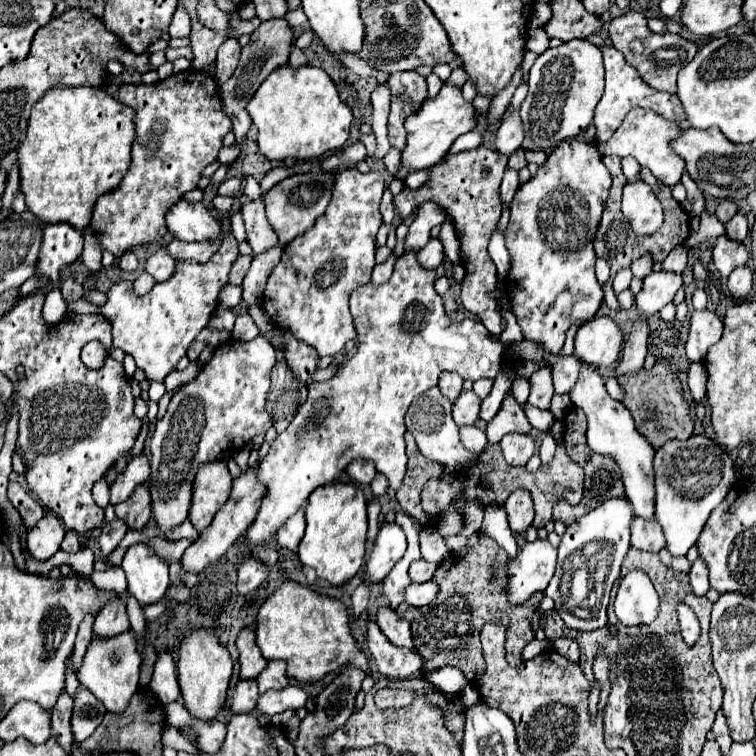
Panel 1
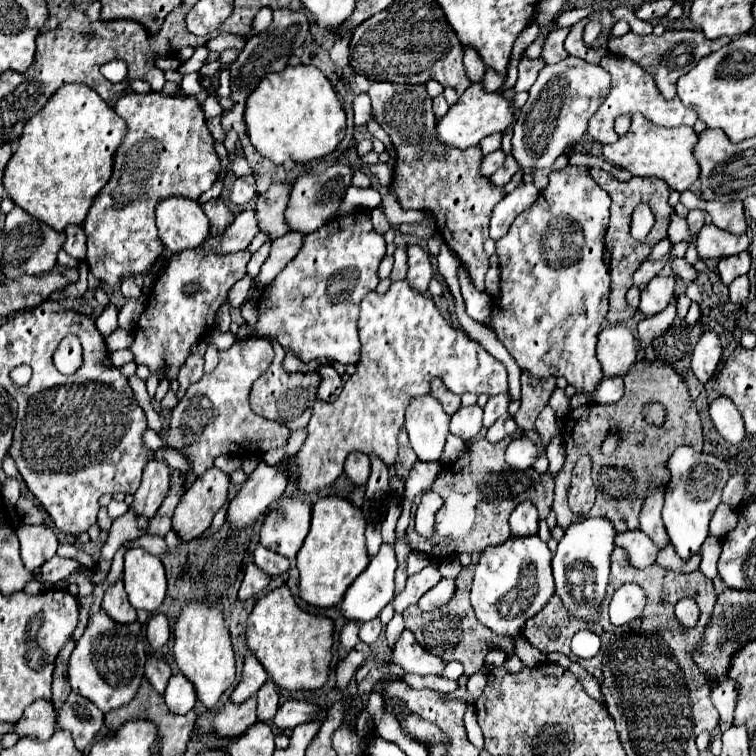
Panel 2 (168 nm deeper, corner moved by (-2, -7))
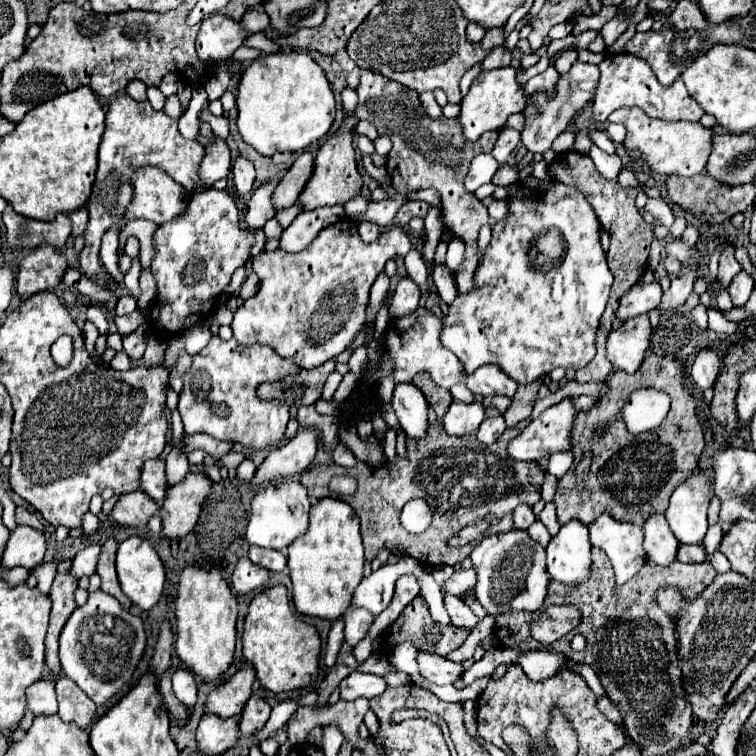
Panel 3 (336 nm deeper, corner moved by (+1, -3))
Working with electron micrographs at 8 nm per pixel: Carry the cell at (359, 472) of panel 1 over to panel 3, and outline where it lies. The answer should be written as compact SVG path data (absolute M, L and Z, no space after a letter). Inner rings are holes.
M338 444L336 450L332 452L332 458L334 458L336 464L340 464L340 466L348 466L348 468L356 466L356 462L358 462L356 456L354 456L354 452L352 452L346 444Z

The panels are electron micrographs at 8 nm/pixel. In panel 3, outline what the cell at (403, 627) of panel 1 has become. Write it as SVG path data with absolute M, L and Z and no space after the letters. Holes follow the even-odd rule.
M420 650L416 656L416 662L420 668L420 676L432 684L452 684L462 674L460 664L448 658L440 658L438 654L424 654Z

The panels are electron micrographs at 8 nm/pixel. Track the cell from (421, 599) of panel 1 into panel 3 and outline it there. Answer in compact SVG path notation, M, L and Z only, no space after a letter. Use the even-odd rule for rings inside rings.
M474 568L470 570L460 570L460 572L454 572L442 586L444 592L448 594L454 594L454 596L460 596L462 592L466 592L468 588L474 588L476 584L476 574L474 574Z

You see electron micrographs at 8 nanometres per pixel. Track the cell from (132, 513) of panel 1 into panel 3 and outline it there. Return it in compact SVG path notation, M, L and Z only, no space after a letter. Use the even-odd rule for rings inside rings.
M148 460L142 466L140 490L144 490L154 502L162 502L166 496L166 476L164 476L164 460Z

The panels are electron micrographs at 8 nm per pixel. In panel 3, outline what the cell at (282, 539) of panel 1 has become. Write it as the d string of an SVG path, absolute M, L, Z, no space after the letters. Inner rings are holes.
M280 482L270 484L268 488L260 490L252 498L252 516L246 528L246 540L254 546L272 548L272 550L286 550L298 536L308 530L308 510L310 500L300 482Z

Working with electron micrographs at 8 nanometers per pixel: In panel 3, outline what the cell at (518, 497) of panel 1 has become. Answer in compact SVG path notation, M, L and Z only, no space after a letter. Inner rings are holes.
M520 504L516 510L514 510L514 528L516 530L528 530L528 526L536 520L534 512L530 506L524 506Z

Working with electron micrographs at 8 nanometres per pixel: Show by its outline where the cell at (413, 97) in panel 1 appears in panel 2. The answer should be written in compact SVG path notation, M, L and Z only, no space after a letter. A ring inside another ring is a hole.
M373 82L369 88L369 98L371 98L371 118L391 136L391 142L397 152L397 162L395 162L395 172L393 172L393 182L391 188L395 190L397 202L403 210L429 210L435 214L435 224L447 246L457 254L461 264L467 268L473 284L477 290L485 290L485 274L489 268L489 256L483 252L483 242L489 236L489 218L493 206L503 198L501 188L493 186L489 180L485 180L479 174L479 162L483 160L481 148L467 148L467 150L455 150L451 146L445 146L437 138L437 118L431 110L431 98L425 92L425 86L395 86L391 82Z

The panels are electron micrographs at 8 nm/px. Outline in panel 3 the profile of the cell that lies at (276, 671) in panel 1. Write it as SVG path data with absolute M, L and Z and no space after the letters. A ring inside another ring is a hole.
M252 694L244 706L244 712L240 714L240 734L242 736L254 734L254 730L264 726L268 716L270 716L270 704L260 696Z

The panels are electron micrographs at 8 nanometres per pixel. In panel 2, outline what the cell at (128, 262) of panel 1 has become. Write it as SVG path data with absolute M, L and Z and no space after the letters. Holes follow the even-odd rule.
M133 278L123 280L123 284L121 284L121 292L123 292L123 296L125 296L127 300L129 300L129 298L139 298L139 296L141 296L141 288L135 286Z

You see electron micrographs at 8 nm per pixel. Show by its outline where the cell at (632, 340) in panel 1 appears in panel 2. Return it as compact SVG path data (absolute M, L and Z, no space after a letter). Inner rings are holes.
M677 296L671 298L671 302L667 304L667 310L641 320L639 326L637 326L637 334L639 334L637 338L639 338L641 346L647 348L651 340L655 340L657 336L661 336L673 324L675 314L677 314Z

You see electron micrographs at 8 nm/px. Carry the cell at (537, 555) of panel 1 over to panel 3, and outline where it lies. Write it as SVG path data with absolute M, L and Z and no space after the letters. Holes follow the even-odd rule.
M510 530L504 534L486 536L474 546L472 564L476 566L476 598L484 606L486 614L494 616L508 610L536 612L542 608L550 578L546 572L546 550L538 546L528 532Z

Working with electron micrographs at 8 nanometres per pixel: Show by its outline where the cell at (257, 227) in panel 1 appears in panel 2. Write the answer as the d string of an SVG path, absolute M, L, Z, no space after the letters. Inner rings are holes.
M273 184L265 194L259 194L257 214L261 230L269 232L271 240L289 232L285 222L285 210L291 194L291 184Z

